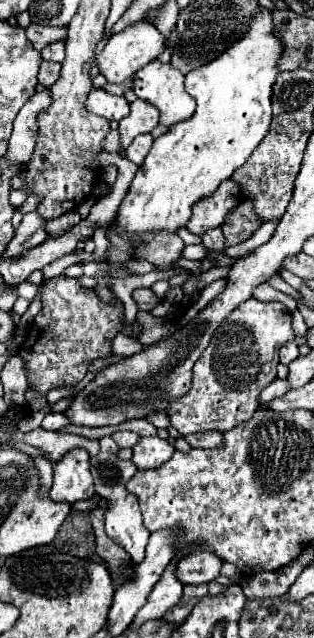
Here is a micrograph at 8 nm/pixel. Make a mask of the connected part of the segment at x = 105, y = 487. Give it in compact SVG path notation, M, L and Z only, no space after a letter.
M103 437L99 439L99 443L101 443L99 455L91 457L91 475L95 479L95 493L109 503L105 513L105 533L129 553L133 563L141 563L141 559L145 559L145 547L149 543L151 533L145 531L137 499L133 499L129 491L125 491L125 483L137 473L137 467L133 465L133 461L123 461L117 457L119 447L111 437Z

